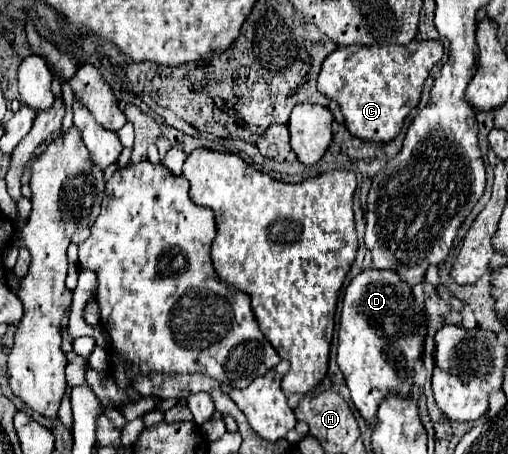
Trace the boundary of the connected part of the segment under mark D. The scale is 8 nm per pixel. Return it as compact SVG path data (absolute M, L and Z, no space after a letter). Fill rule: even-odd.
M364 269L344 293L338 333L338 367L346 377L350 397L366 419L374 425L380 401L390 393L412 393L412 369L420 357L426 337L424 313L416 307L412 289L392 271Z

